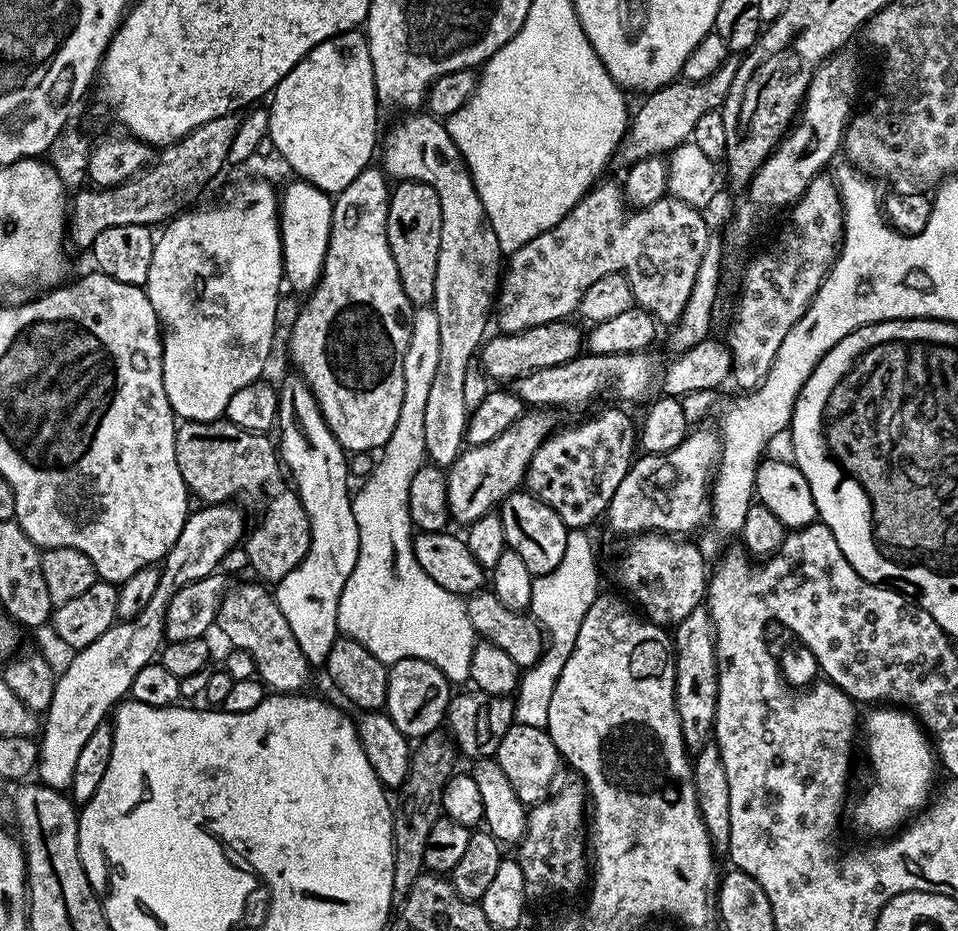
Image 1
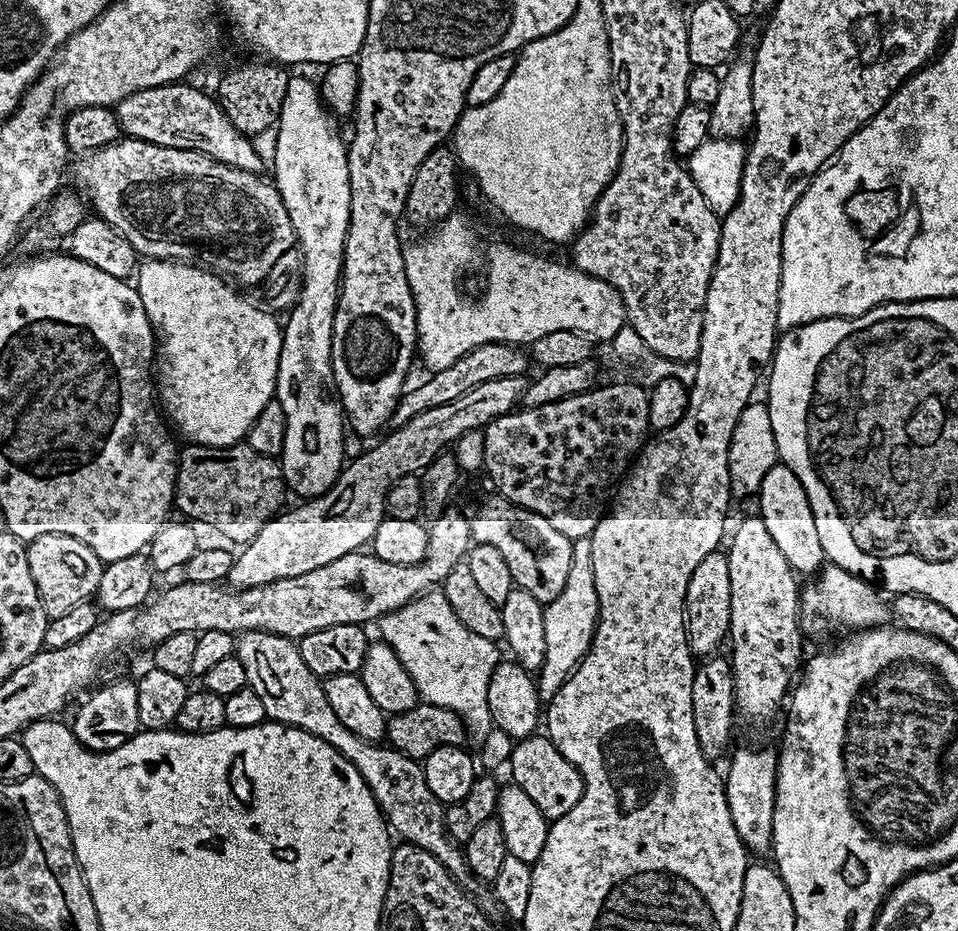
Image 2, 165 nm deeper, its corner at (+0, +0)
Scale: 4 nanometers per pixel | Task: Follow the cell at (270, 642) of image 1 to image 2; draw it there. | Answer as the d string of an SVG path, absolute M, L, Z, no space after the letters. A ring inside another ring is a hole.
M246 632L235 641L234 654L242 662L242 670L246 670L247 687L252 688L258 698L262 698L269 721L301 728L334 746L334 750L338 750L338 754L346 757L358 774L362 774L389 829L395 835L397 832L403 843L413 844L434 854L452 876L464 878L469 875L461 845L448 837L444 825L445 805L434 798L434 794L430 794L423 767L391 746L377 746L373 741L363 740L358 734L350 734L350 730L338 722L330 702L326 702L321 677L312 673L306 662L302 662L297 641L269 632Z

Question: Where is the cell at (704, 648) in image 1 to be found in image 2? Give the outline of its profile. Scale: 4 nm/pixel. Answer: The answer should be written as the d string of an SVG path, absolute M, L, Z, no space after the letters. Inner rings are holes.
M717 550L706 554L686 586L684 599L684 629L688 635L688 648L693 657L707 658L721 651L720 643L729 639L730 633L730 562L728 553Z

